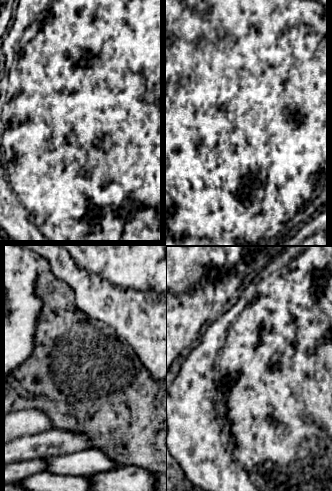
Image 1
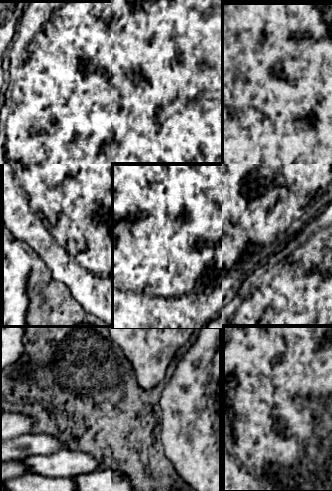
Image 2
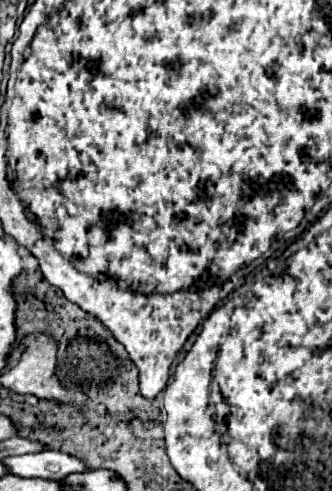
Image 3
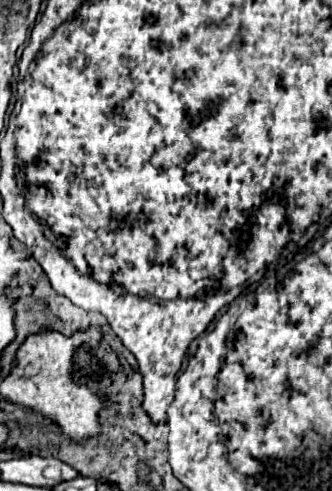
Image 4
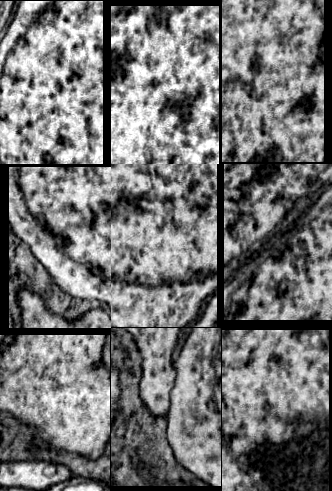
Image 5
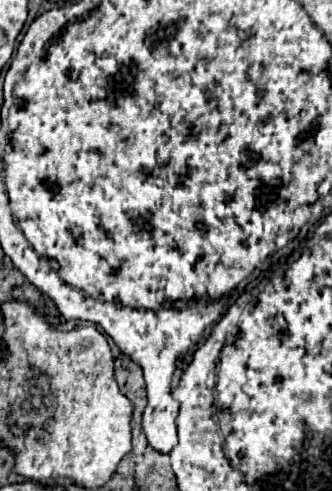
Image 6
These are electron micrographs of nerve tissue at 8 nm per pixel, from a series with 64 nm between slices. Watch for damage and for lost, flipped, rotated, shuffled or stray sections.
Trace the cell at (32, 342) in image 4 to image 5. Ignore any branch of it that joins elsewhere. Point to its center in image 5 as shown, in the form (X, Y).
(49, 378)

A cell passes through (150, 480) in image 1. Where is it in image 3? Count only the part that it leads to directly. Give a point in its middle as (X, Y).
(101, 488)

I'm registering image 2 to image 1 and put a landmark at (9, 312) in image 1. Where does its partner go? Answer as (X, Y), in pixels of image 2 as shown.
(8, 309)

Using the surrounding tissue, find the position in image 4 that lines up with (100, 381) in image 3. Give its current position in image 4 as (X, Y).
(105, 387)

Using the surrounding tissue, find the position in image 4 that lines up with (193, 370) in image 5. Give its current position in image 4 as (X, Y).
(195, 389)

